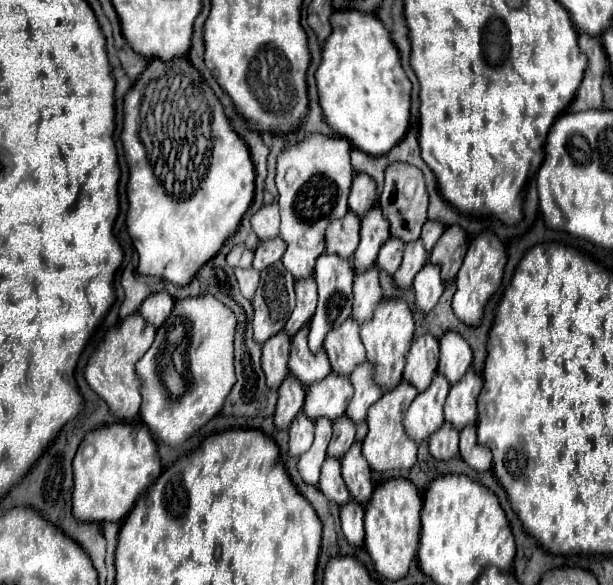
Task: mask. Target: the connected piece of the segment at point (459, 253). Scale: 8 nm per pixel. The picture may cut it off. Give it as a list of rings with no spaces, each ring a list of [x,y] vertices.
[[[448,226],[446,232],[436,242],[434,250],[430,252],[430,262],[442,268],[444,282],[450,282],[456,278],[460,264],[464,260],[466,248],[468,248],[468,240],[460,226]]]

